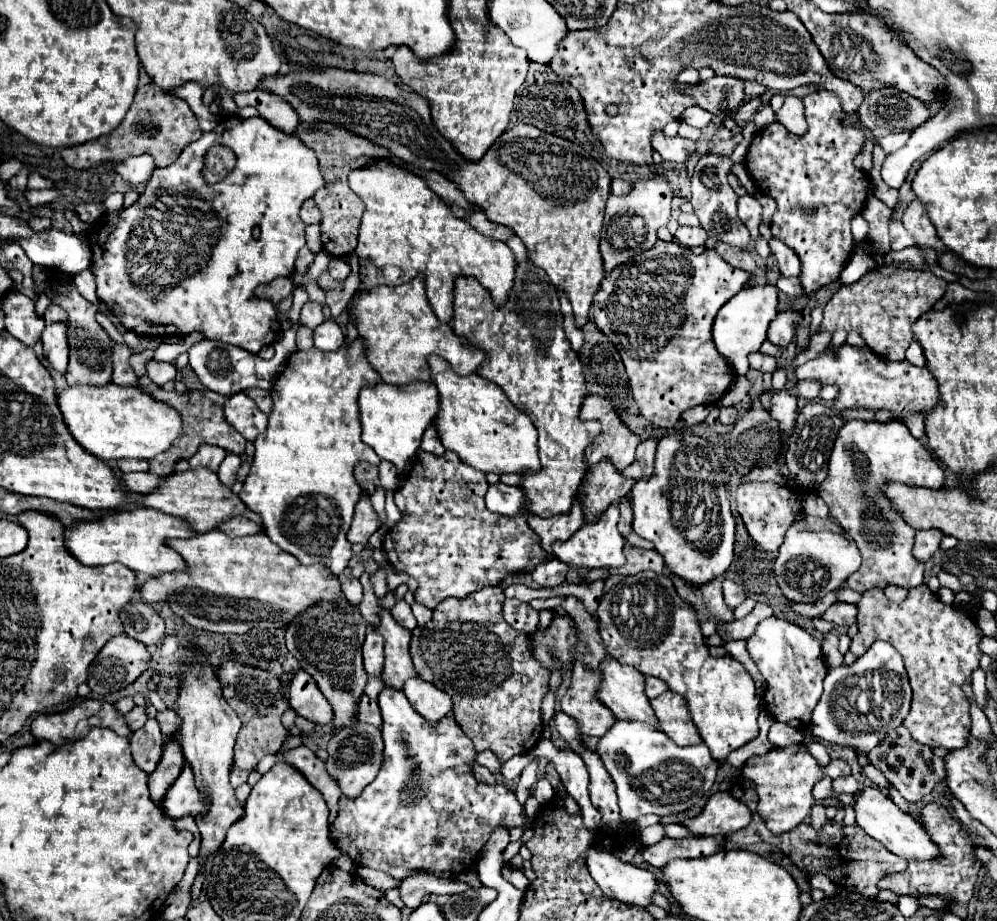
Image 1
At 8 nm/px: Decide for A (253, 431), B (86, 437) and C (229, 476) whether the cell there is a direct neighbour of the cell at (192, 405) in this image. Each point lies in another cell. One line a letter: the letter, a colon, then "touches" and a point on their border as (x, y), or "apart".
A: touches (232, 425)
B: touches (181, 421)
C: touches (232, 453)

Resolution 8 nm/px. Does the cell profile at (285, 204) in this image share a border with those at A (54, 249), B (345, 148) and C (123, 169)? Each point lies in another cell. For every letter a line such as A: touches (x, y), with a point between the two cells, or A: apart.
A: touches (91, 253)
B: touches (317, 161)
C: touches (149, 178)

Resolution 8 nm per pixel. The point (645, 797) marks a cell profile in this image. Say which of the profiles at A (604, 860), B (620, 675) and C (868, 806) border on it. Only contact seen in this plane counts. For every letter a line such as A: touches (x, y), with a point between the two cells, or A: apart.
A: apart
B: touches (638, 721)
C: apart

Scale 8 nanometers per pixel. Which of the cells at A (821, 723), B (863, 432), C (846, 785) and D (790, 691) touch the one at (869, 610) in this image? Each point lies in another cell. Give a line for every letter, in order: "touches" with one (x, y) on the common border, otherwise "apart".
A: touches (904, 668)
B: touches (873, 587)
C: apart
D: apart

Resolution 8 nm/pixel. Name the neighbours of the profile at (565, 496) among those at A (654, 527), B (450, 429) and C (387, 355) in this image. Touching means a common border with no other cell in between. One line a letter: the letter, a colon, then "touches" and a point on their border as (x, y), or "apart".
A: apart
B: touches (525, 413)
C: touches (473, 343)

